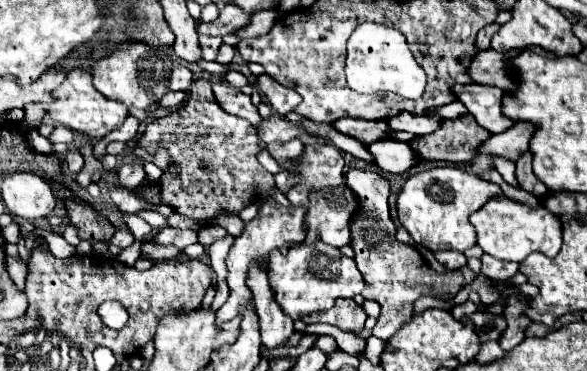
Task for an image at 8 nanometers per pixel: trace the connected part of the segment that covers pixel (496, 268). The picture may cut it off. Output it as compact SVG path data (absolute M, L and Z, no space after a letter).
M484 254L482 258L482 274L490 280L500 280L500 282L508 282L512 280L512 276L518 272L518 262L506 262L506 260L498 260L490 254Z

